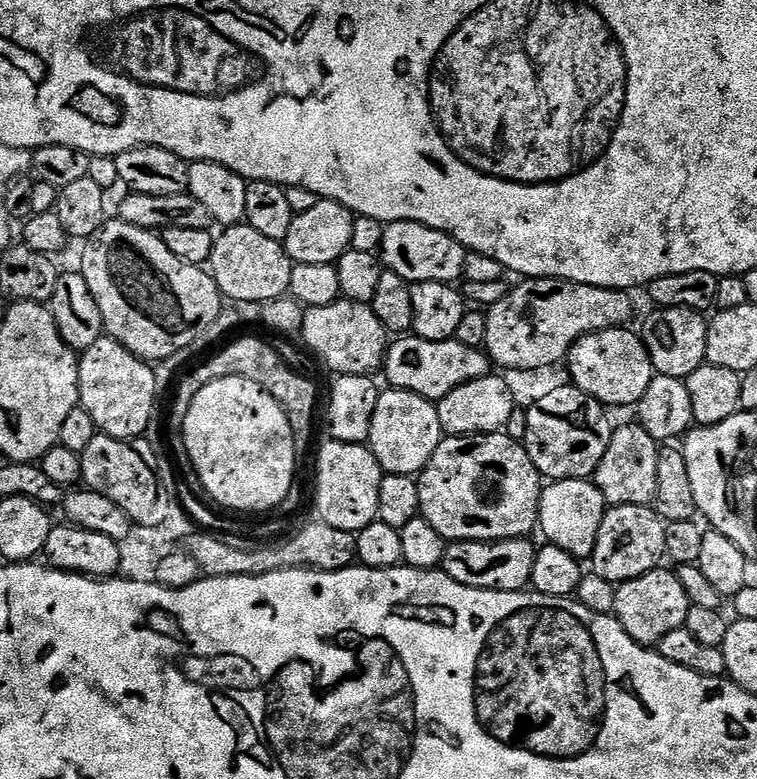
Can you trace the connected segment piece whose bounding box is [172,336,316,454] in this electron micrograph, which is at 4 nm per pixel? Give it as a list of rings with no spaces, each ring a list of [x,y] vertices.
[[[244,336],[241,340],[231,340],[232,339],[229,339],[223,347],[213,351],[207,359],[200,362],[205,362],[205,364],[197,363],[195,367],[175,385],[174,393],[176,392],[176,397],[172,400],[173,426],[176,427],[176,430],[183,429],[184,419],[190,410],[190,402],[194,402],[194,394],[198,394],[198,390],[202,390],[202,386],[210,386],[210,382],[218,382],[218,378],[241,376],[250,382],[258,382],[258,386],[262,386],[262,390],[266,390],[266,394],[270,394],[270,398],[274,398],[274,402],[278,402],[278,406],[282,406],[282,410],[290,422],[290,430],[294,434],[296,451],[297,453],[304,454],[304,451],[312,444],[312,423],[316,420],[315,382],[312,381],[310,377],[303,376],[300,372],[295,372],[295,370],[280,357],[278,349],[271,348],[266,341],[259,340],[258,337]]]

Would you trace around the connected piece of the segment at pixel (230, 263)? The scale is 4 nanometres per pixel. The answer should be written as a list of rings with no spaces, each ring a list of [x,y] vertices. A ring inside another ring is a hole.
[[[247,222],[225,227],[221,232],[224,233],[215,237],[216,245],[210,261],[210,271],[220,287],[221,297],[228,299],[229,296],[232,299],[229,301],[240,306],[261,306],[289,295],[293,263],[281,241],[258,234],[258,230],[251,228]]]

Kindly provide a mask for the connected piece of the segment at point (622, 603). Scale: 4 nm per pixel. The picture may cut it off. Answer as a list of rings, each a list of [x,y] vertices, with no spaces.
[[[661,566],[650,570],[650,574],[642,574],[642,578],[634,578],[630,582],[619,585],[614,598],[614,615],[617,622],[634,638],[634,642],[645,646],[656,646],[670,630],[684,627],[689,610],[688,595],[682,582],[676,577],[671,567]]]

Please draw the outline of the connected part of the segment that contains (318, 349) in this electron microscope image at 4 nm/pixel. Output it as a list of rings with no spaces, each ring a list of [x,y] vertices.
[[[343,298],[330,306],[304,308],[304,321],[298,331],[304,344],[336,376],[372,376],[384,366],[390,334],[378,322],[371,304],[359,304]]]

